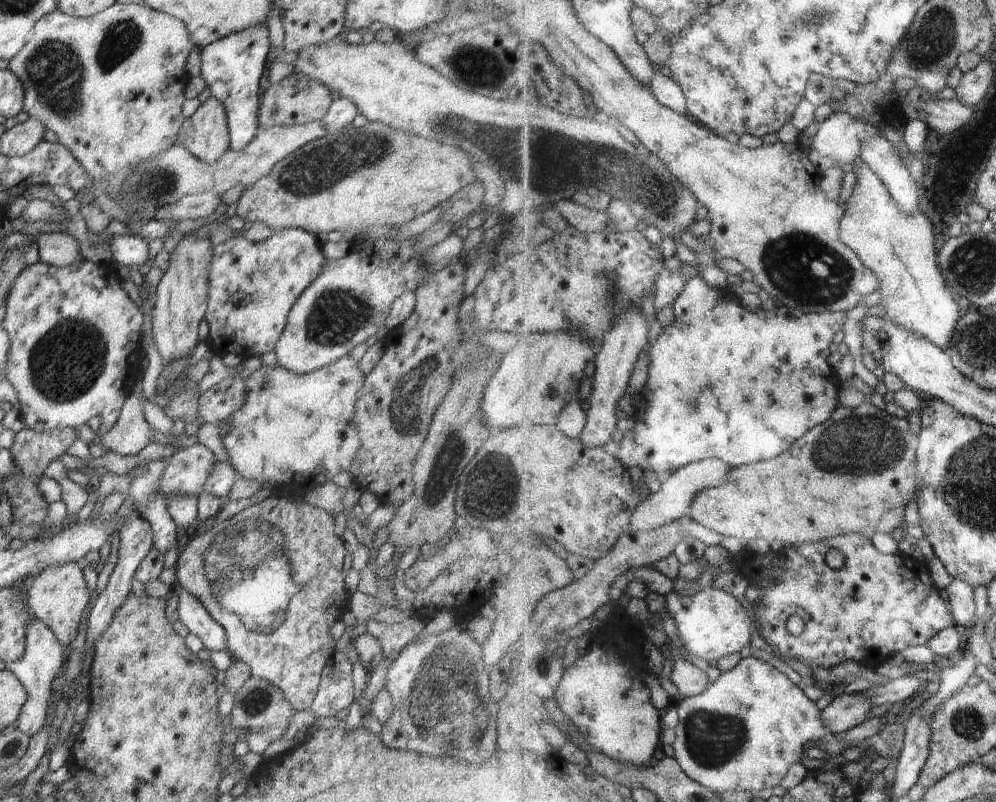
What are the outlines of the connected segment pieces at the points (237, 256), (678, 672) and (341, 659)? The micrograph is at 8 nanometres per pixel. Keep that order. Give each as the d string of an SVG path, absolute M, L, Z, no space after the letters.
M301 229L276 231L270 239L256 243L248 242L240 234L213 248L209 271L208 307L205 315L210 329L206 343L212 352L218 356L232 352L248 359L274 351L292 306L306 288L315 282L328 262L321 248L317 236Z
M675 647L672 648L674 654L674 666L672 681L678 686L682 698L700 696L710 688L710 678L706 671L698 668L696 664L682 658L682 655Z
M346 651L332 654L321 673L321 682L315 704L311 707L314 717L332 718L339 711L349 709L355 701L353 690L353 666Z

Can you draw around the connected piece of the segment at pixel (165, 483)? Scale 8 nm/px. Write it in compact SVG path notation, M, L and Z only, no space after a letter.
M196 443L179 450L167 459L167 466L159 481L159 489L167 500L173 495L198 496L205 491L205 481L215 464L213 452Z

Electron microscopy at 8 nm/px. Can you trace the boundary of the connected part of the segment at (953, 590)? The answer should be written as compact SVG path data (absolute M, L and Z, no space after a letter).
M956 578L950 588L947 589L951 611L954 619L957 620L958 627L972 627L974 628L976 621L976 594L974 594L975 587L962 580Z

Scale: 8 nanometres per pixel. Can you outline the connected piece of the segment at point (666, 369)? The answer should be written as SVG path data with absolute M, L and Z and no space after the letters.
M698 274L692 278L675 303L675 316L676 322L672 326L667 326L648 349L650 378L643 393L649 403L649 410L643 417L637 419L637 426L633 432L625 433L625 439L621 443L618 458L626 468L638 466L642 470L652 470L654 473L666 471L672 474L693 464L696 460L706 460L706 458L722 458L726 462L740 464L740 466L752 464L758 460L772 460L795 446L804 434L809 434L808 431L829 422L837 408L841 406L839 394L842 392L842 384L838 381L835 369L830 366L832 354L830 346L832 342L834 343L836 334L845 329L846 320L849 318L848 313L806 313L801 309L763 310L762 308L750 312L748 308L742 306L739 298L718 287L709 286L702 274Z

